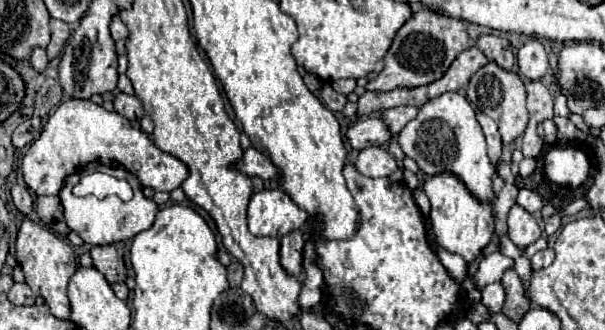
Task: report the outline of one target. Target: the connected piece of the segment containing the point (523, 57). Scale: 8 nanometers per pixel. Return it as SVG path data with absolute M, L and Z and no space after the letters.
M531 38L525 46L519 48L517 62L519 62L519 74L529 80L541 80L549 70L547 52L537 38Z

